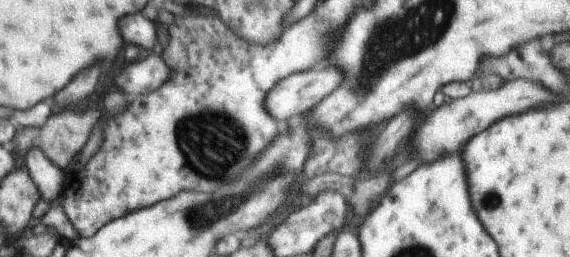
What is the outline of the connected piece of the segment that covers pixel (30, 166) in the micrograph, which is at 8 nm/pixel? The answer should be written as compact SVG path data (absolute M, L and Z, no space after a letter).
M31 147L25 153L25 167L32 173L33 182L40 190L41 199L52 202L59 197L65 183L63 171L43 155L41 147Z

